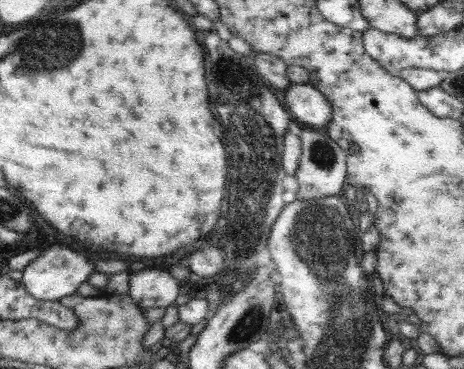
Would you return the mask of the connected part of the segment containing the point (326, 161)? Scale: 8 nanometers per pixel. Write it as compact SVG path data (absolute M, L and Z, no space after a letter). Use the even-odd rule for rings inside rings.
M303 126L300 135L302 157L299 159L295 178L298 182L297 199L311 201L329 195L341 195L346 188L347 151L344 151L333 139L321 130Z

